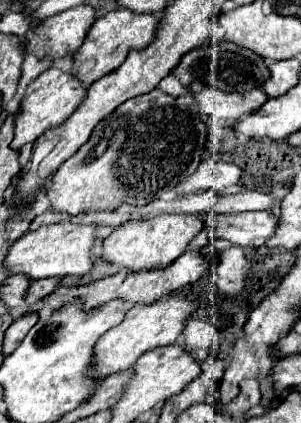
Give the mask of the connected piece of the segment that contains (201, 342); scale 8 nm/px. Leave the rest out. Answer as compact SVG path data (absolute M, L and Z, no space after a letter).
M198 319L186 321L182 345L188 347L190 353L200 361L204 361L204 355L218 351L220 343L222 343L222 333L210 321L198 321Z

